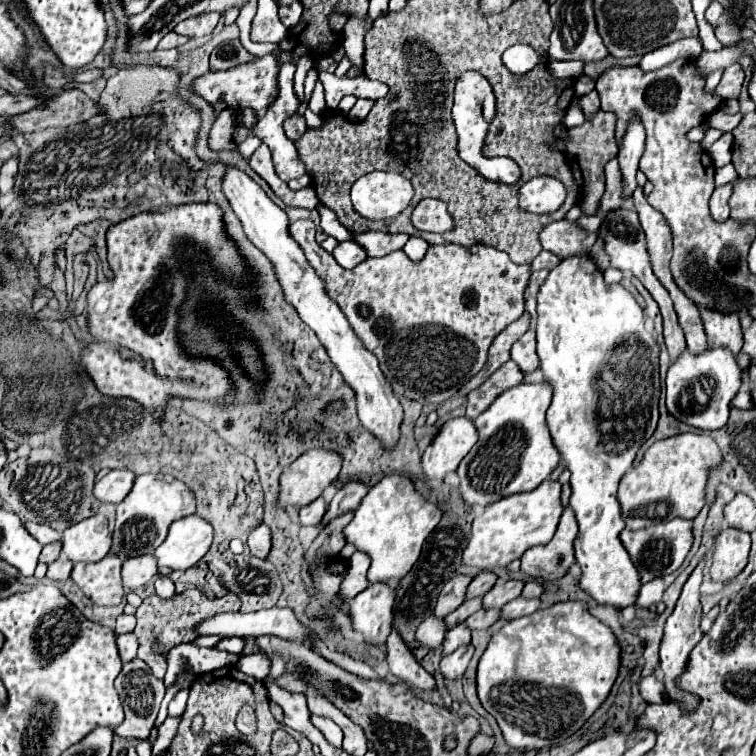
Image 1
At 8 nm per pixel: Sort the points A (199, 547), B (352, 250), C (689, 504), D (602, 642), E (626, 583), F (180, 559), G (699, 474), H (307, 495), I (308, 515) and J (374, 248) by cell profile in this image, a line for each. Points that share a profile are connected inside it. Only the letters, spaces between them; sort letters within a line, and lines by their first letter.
A F
B
C G
D
E
H
I
J

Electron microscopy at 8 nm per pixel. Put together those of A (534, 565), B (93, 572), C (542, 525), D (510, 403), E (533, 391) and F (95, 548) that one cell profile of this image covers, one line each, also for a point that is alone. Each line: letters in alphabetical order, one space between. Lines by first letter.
A
B
C
D E
F

